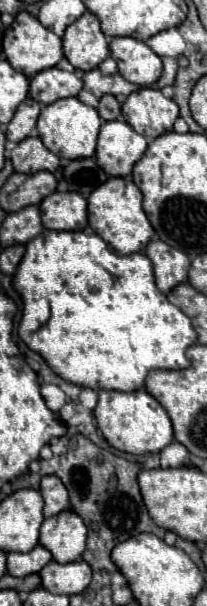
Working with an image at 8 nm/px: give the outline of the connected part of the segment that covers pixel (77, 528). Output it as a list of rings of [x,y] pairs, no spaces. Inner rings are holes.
[[[64,510],[58,516],[46,518],[40,528],[40,544],[48,548],[60,564],[80,560],[86,546],[86,526],[78,514]]]

